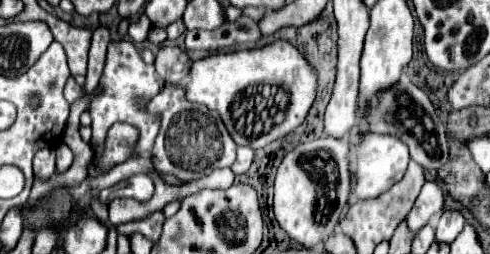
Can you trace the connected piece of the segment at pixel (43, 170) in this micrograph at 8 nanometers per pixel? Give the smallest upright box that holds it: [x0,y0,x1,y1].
[33,149,55,179]

